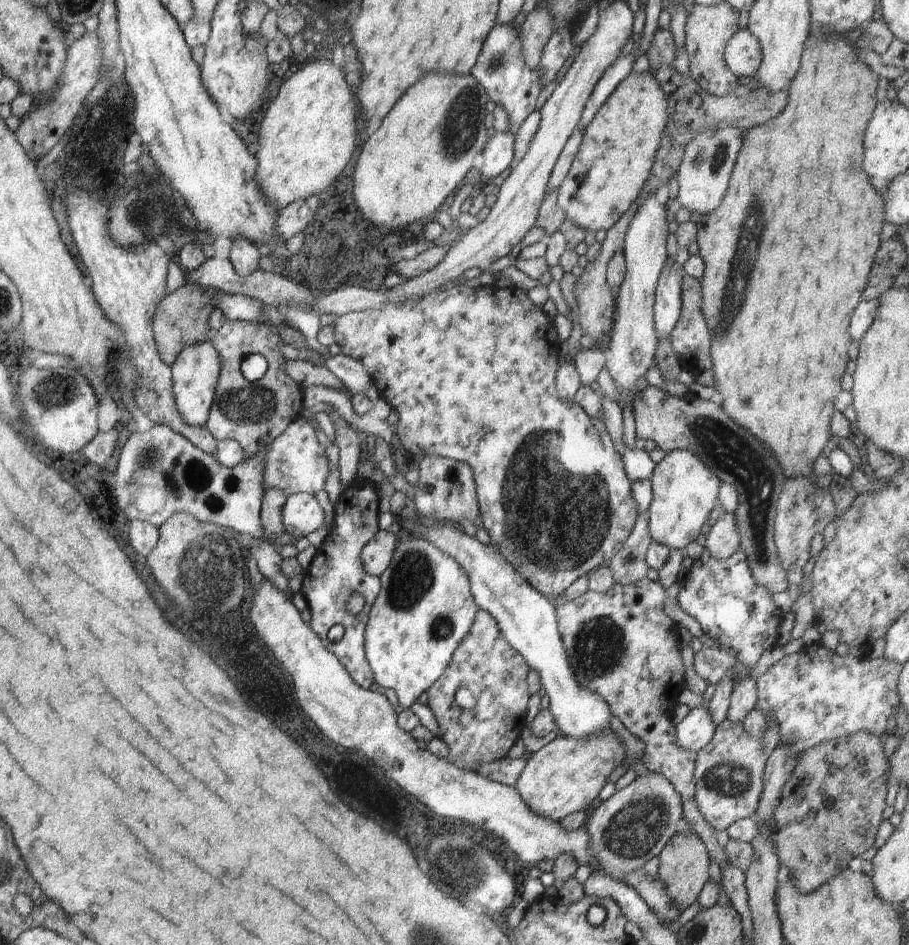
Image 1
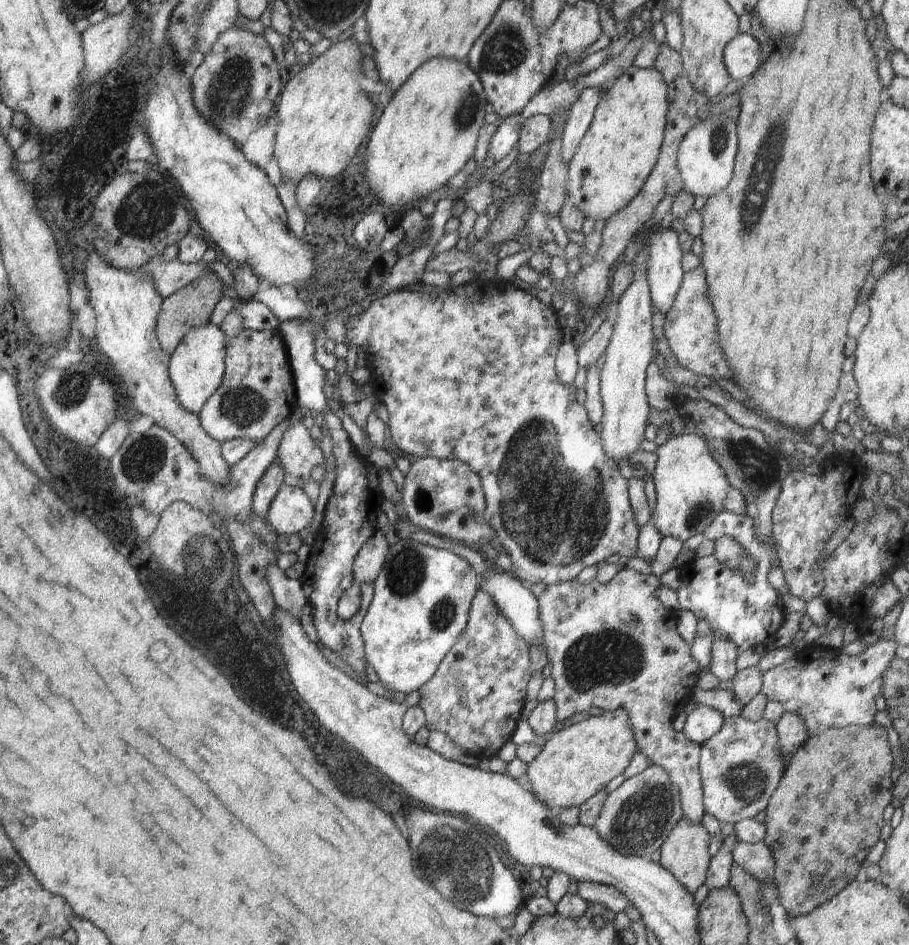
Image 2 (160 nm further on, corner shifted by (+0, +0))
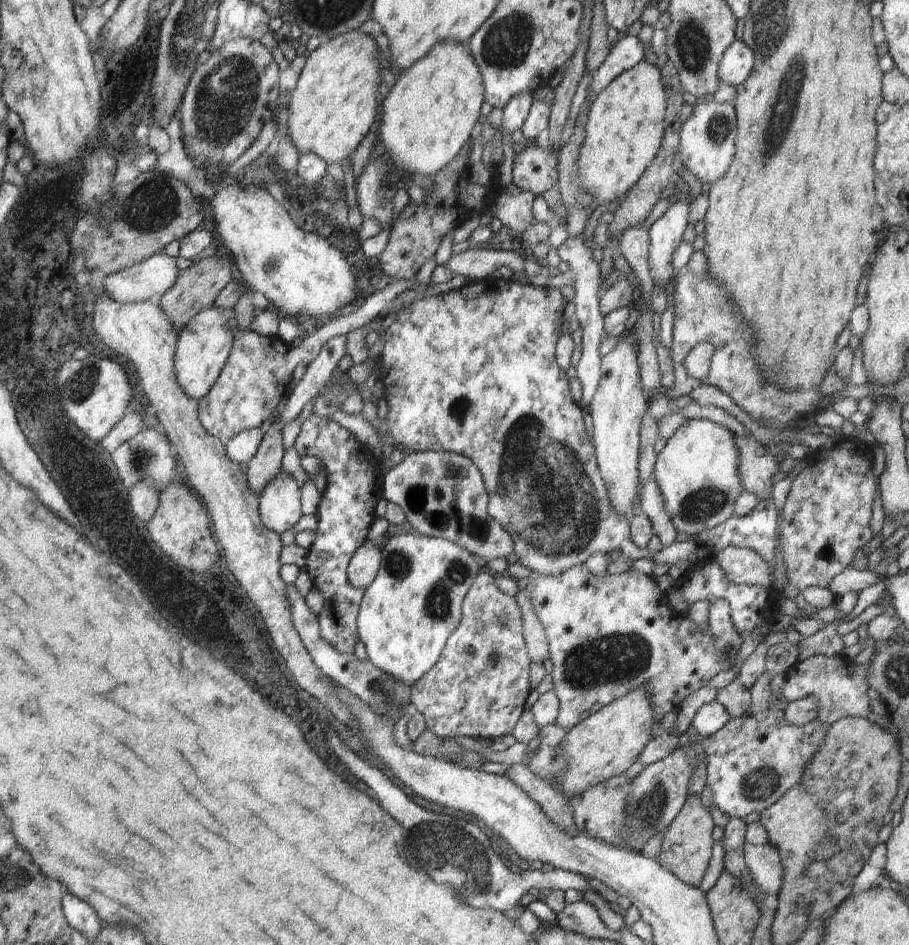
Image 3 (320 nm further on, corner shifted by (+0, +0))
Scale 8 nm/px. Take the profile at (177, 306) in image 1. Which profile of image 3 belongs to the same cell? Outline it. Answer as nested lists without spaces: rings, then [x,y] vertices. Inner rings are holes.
[[[218,252],[194,262],[178,273],[175,283],[157,300],[162,312],[170,319],[177,332],[180,332],[201,310],[215,304],[218,294],[233,280],[230,266],[229,258]]]

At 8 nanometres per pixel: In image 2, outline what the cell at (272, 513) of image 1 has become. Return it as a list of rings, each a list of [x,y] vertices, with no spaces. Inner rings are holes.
[[[278,458],[270,463],[270,466],[264,471],[261,479],[254,489],[252,499],[252,511],[256,513],[269,527],[267,522],[267,512],[271,502],[275,499],[279,488],[284,484],[284,471]]]

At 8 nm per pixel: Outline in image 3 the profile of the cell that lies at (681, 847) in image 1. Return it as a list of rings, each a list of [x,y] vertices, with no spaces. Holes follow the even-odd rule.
[[[687,795],[686,802],[678,816],[666,828],[662,836],[659,863],[673,872],[683,883],[699,888],[707,871],[713,847],[712,830],[714,821],[709,810],[702,804],[701,795]]]

